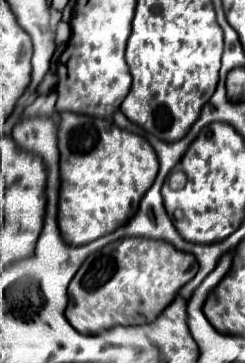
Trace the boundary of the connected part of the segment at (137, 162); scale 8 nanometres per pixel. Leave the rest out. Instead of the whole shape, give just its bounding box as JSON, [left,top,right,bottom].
[56,112,158,246]

